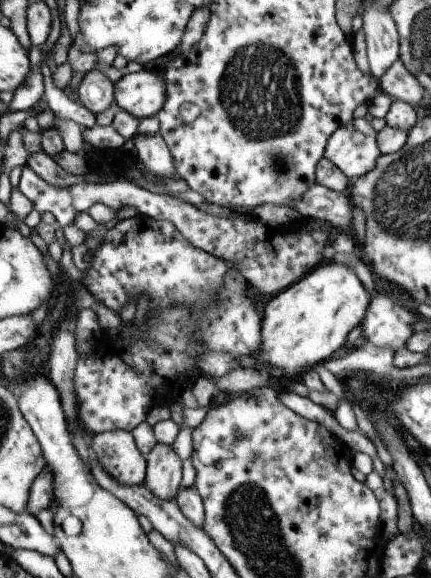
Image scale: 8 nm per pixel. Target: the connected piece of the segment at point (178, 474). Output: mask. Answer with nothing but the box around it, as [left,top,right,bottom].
[144,443,183,502]

